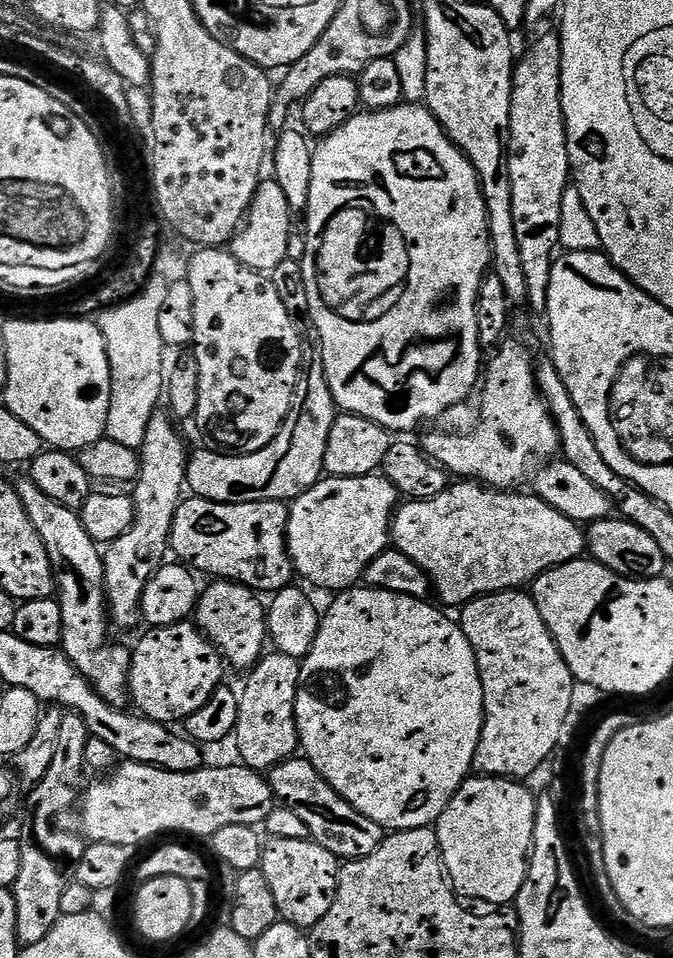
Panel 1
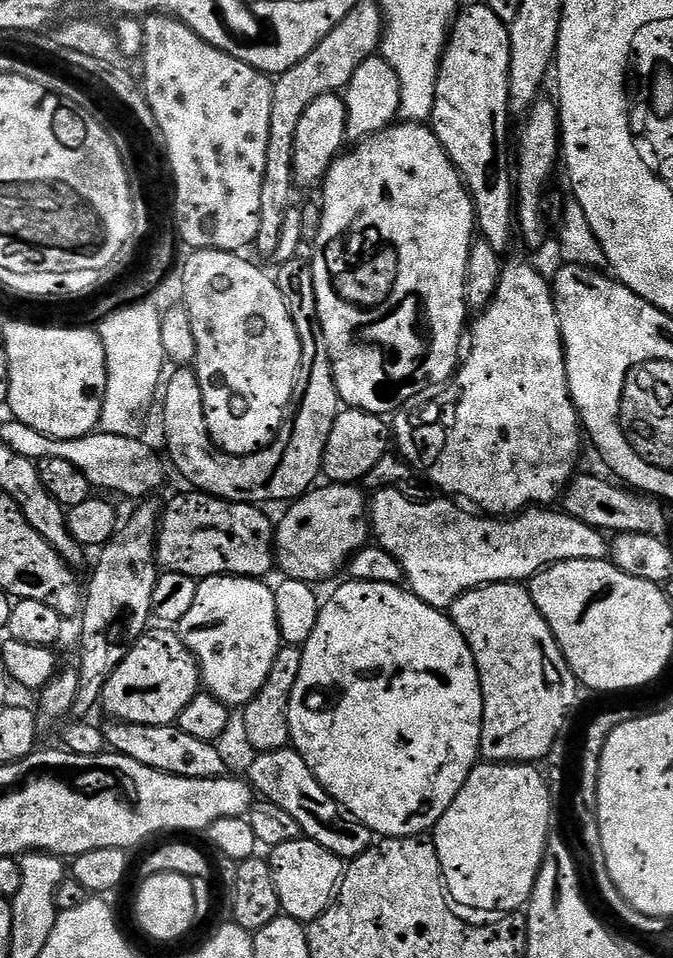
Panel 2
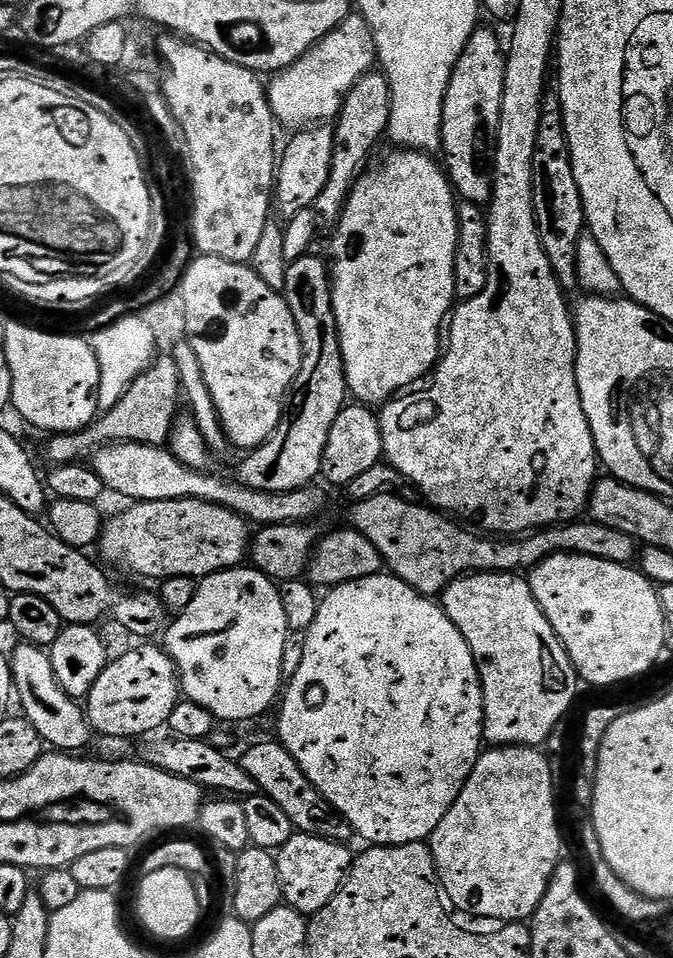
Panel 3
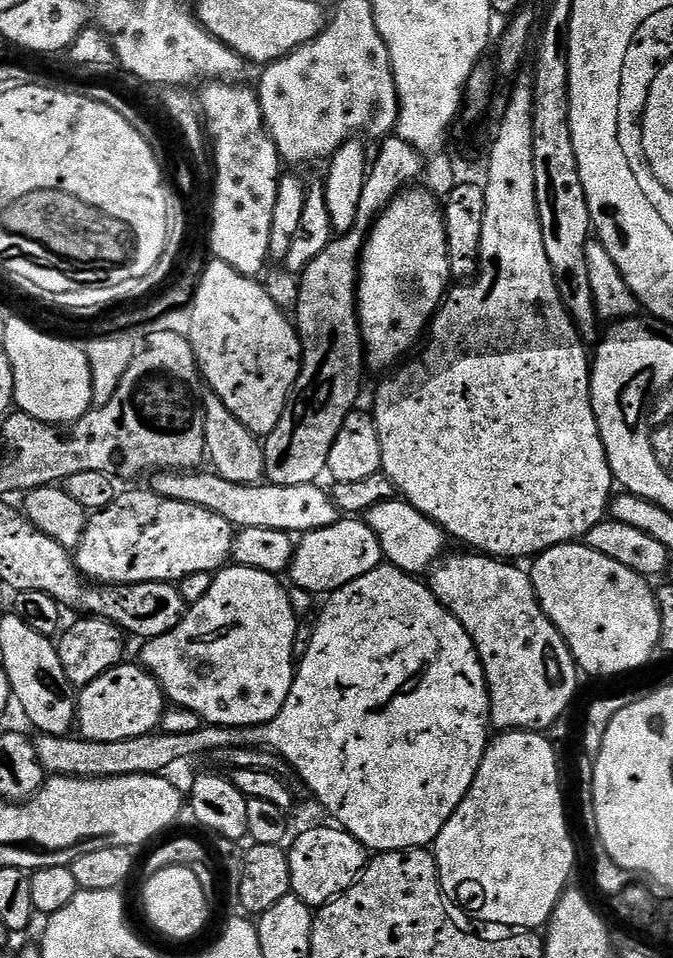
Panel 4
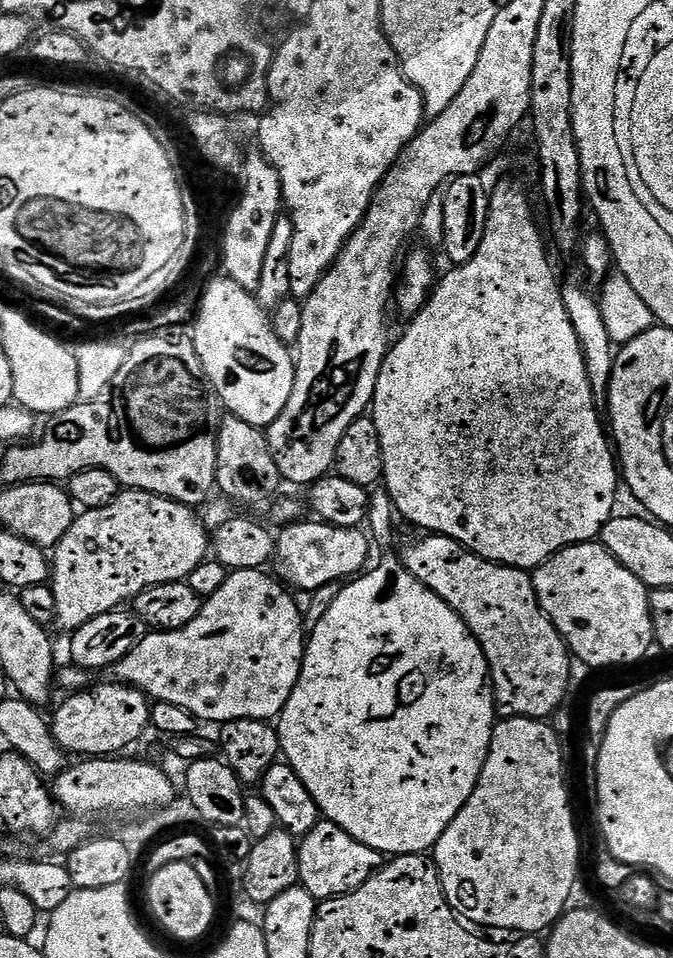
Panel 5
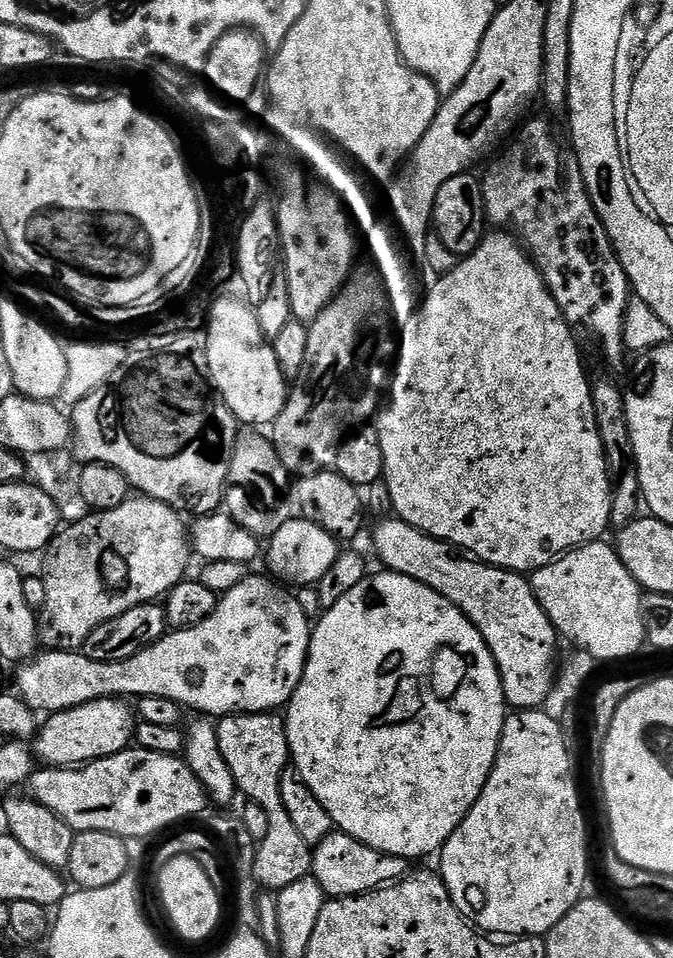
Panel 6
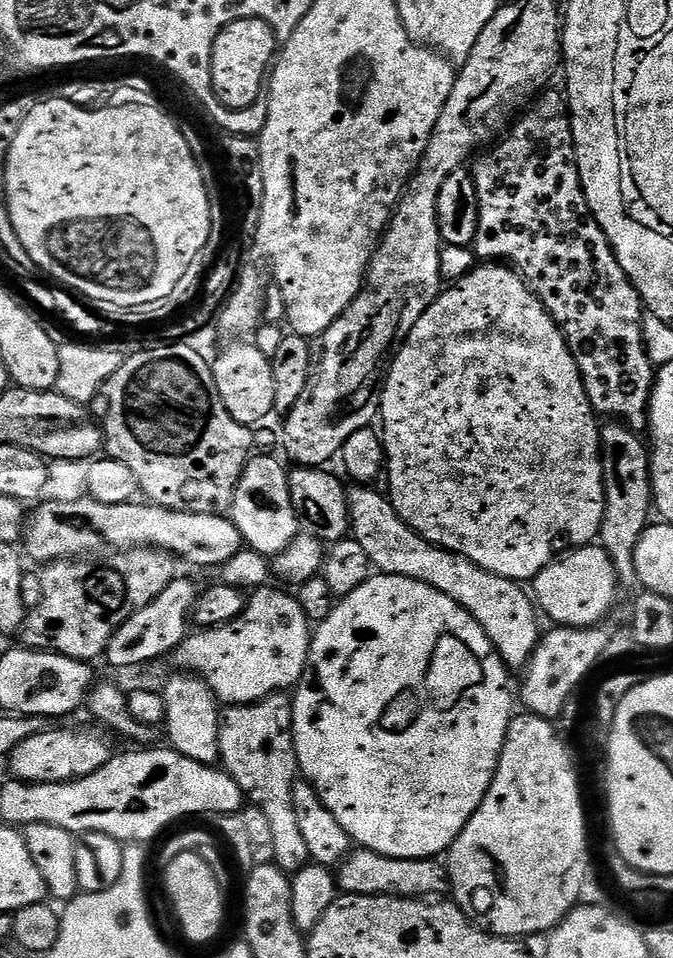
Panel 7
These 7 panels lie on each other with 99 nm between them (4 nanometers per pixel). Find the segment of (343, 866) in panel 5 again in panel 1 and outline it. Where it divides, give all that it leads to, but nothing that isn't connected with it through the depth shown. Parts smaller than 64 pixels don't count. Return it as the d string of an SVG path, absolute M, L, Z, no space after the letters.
M278 838L265 843L259 869L266 874L266 882L270 882L274 902L278 902L280 920L310 930L322 922L322 918L330 914L330 906L334 906L341 867L338 857L311 838Z

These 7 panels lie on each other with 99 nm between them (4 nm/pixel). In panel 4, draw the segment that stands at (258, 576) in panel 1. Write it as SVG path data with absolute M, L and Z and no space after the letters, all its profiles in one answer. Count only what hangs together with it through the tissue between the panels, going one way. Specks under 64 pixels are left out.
M121 491L110 506L89 515L82 542L74 549L76 567L93 582L105 584L141 584L142 582L179 582L190 574L220 571L229 563L232 554L234 529L222 514L214 514L202 506L177 500L167 500L158 493Z

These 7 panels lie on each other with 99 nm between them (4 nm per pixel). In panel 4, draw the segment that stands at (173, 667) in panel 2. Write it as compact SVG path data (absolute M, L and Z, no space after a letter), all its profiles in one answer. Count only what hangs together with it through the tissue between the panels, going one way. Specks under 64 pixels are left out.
M121 662L106 670L94 682L79 689L76 701L75 727L79 735L94 742L122 742L122 738L138 738L157 731L166 697L160 683L139 663Z

